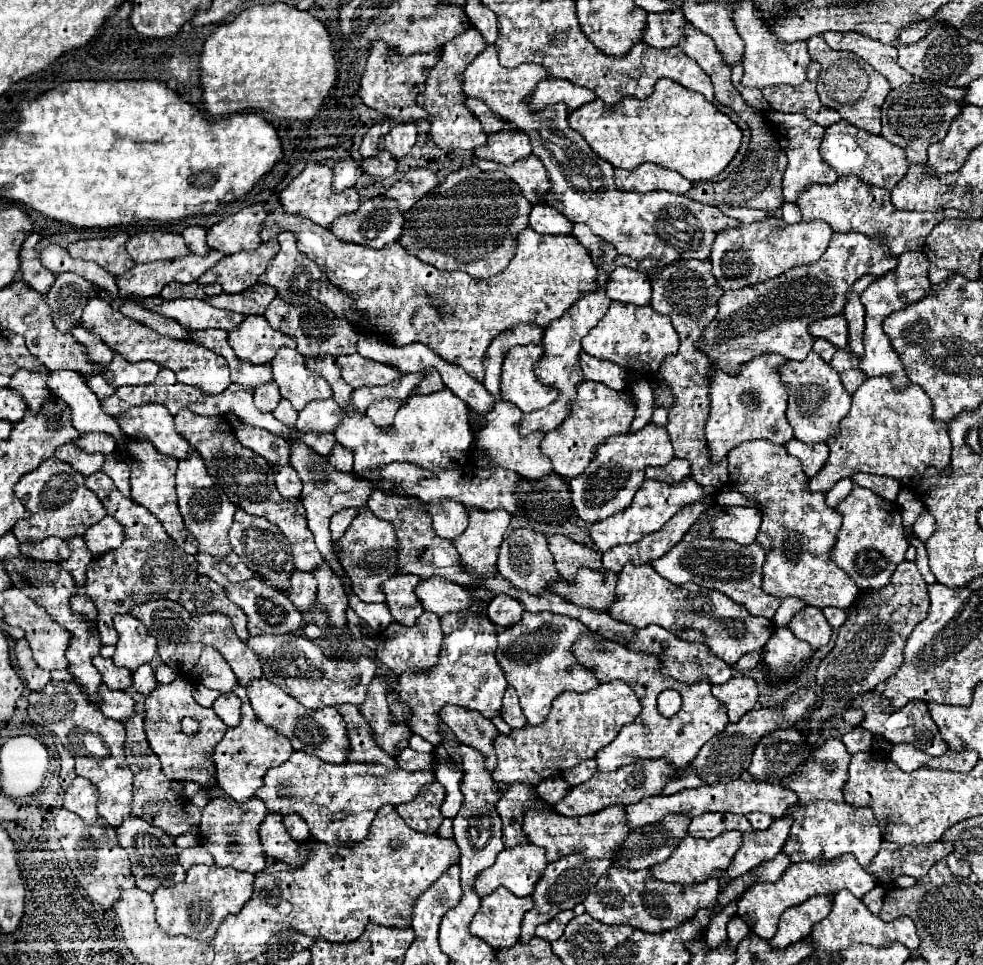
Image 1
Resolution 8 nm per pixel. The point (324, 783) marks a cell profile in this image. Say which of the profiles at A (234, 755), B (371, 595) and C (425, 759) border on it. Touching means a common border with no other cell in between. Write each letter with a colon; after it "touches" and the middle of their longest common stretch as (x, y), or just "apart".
A: touches (268, 771)
B: apart
C: touches (415, 770)

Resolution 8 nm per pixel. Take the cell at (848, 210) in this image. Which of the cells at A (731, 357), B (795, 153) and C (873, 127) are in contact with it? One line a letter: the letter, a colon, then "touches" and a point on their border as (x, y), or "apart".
A: touches (869, 236)
B: touches (814, 184)
C: apart

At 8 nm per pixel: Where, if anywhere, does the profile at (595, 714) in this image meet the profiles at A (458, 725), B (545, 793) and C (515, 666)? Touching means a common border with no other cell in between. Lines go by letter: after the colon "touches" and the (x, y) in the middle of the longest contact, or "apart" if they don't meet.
A: touches (495, 753)
B: touches (547, 778)
C: touches (555, 698)

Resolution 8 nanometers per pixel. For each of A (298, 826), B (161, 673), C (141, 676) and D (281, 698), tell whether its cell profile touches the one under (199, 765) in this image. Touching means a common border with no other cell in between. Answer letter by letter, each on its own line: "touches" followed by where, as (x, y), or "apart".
A: apart
B: touches (169, 682)
C: touches (153, 691)
D: apart

